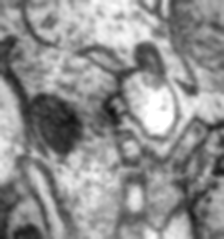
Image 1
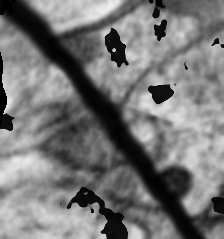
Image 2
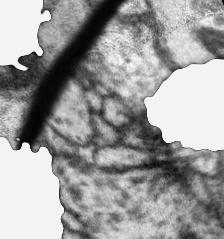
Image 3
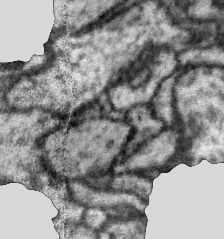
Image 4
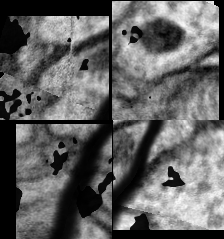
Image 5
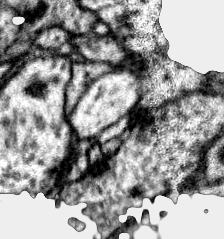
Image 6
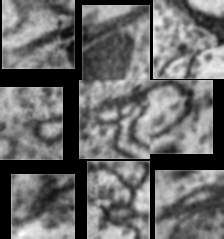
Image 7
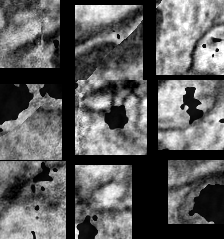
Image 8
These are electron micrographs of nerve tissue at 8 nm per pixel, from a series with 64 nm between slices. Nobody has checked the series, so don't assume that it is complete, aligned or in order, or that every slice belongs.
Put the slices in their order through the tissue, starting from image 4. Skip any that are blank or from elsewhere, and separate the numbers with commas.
4, 3, 6, 5, 2, 1, 7, 8

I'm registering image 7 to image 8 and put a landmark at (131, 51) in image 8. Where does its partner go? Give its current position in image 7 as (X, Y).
(117, 74)

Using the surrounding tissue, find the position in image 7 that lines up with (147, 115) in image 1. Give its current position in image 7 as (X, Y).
(142, 121)

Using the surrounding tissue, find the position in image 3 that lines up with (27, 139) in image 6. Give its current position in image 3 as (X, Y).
(121, 202)

